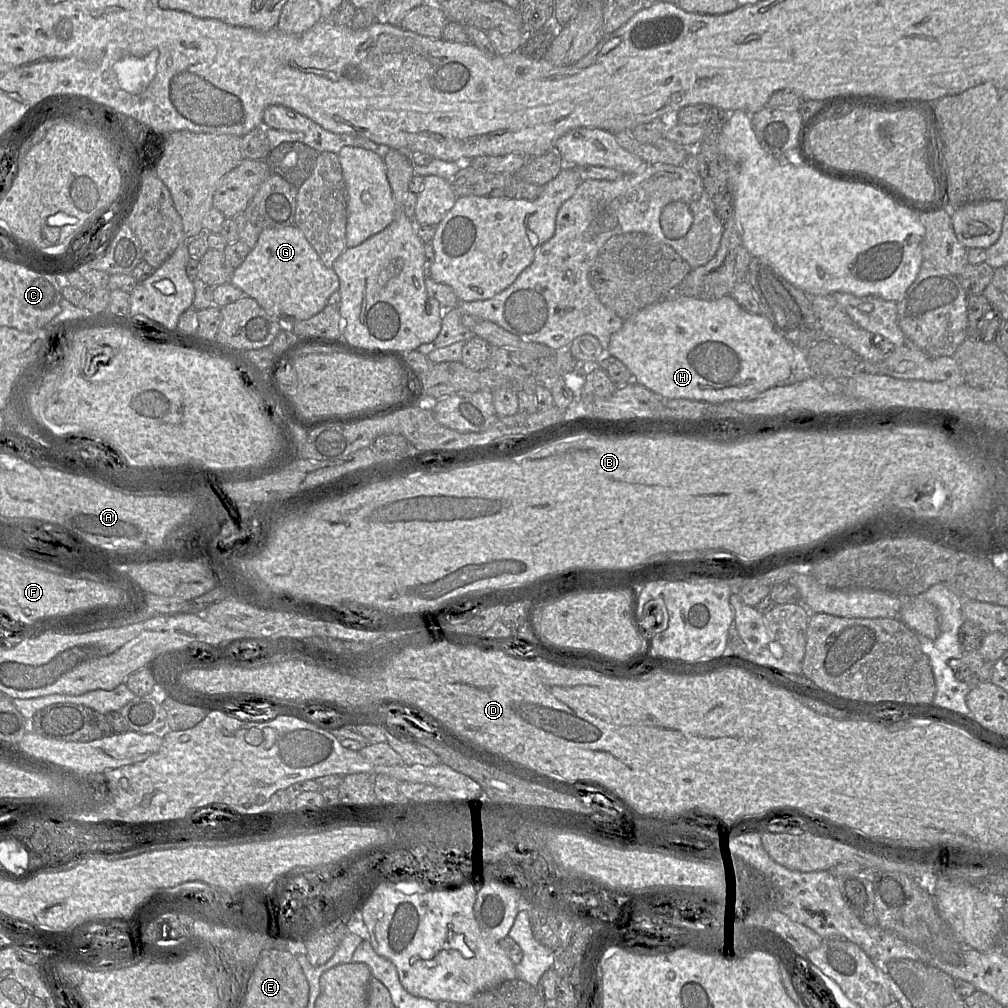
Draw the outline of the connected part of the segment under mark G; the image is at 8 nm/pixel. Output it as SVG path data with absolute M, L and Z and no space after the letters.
M296 226L266 228L259 234L254 248L234 271L230 283L255 299L269 314L275 315L285 325L307 320L328 305L328 298L339 291L339 278L333 268L326 267L303 232Z

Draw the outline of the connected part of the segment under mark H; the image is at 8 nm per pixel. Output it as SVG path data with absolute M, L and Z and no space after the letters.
M727 295L714 300L702 300L697 298L661 299L650 304L631 315L623 322L622 327L611 335L608 352L611 356L620 360L631 372L632 381L638 383L650 391L667 399L686 399L708 403L724 403L727 401L744 401L753 399L762 392L775 387L783 386L792 373L792 364L797 359L797 349L784 337L778 334L769 319L764 315L755 315L746 311L737 301Z

